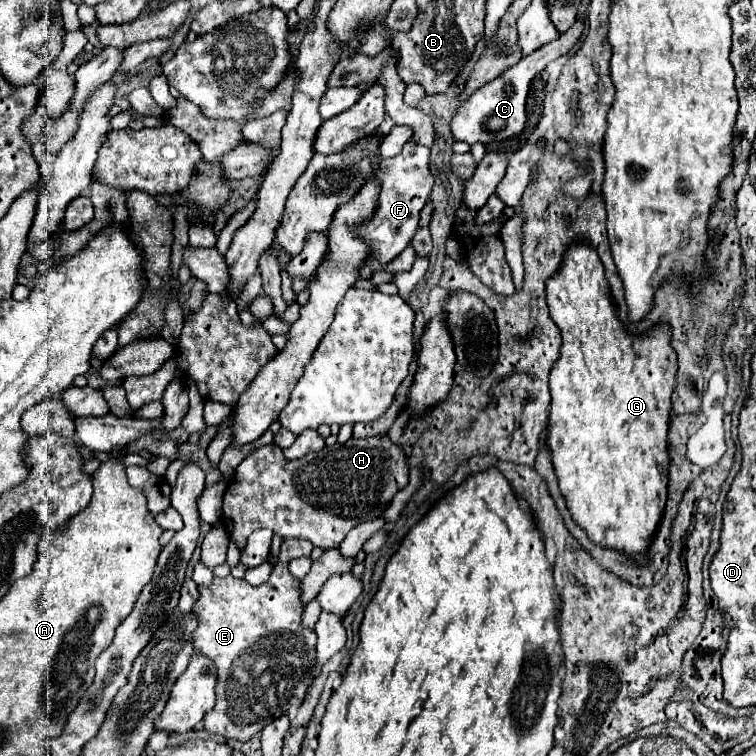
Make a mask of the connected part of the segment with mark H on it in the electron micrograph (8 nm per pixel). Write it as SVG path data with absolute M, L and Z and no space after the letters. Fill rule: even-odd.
M386 434L362 440L350 438L346 444L340 444L338 448L322 448L320 452L310 452L300 460L286 460L282 448L270 444L252 452L238 466L234 482L230 480L224 496L220 522L226 526L228 536L238 544L240 550L246 546L246 538L258 528L268 528L280 538L294 538L294 536L306 538L322 550L338 548L340 542L346 538L346 534L352 530L352 526L380 518L382 510L386 510L396 492L402 490L406 484L408 484L406 454Z

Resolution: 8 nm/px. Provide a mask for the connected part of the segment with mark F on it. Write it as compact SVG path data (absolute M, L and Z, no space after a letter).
M414 140L406 142L398 156L380 162L376 168L376 180L380 184L378 206L370 220L362 220L360 224L352 226L352 232L368 244L368 254L362 264L374 256L380 264L386 266L410 244L420 222L420 210L428 202L430 190L434 186L434 176L430 174L430 148Z

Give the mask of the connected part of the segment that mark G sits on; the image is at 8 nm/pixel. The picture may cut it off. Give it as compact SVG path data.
M572 244L570 250L564 254L562 268L558 274L554 274L546 282L546 294L548 294L548 306L550 306L550 316L556 322L556 326L562 332L562 348L560 348L560 358L556 366L550 372L550 428L548 428L548 448L550 448L550 458L558 476L560 492L566 500L566 506L574 518L574 522L588 534L588 538L596 546L606 546L610 550L620 552L622 556L630 558L632 564L636 566L646 566L646 546L654 540L654 534L658 532L660 520L662 520L662 510L666 506L666 462L670 462L670 454L666 454L666 434L670 428L670 410L672 410L672 394L674 394L674 380L676 380L676 352L670 346L670 330L666 326L658 326L650 330L646 336L628 336L626 330L622 328L620 320L616 318L616 304L610 294L610 286L604 278L604 266L598 258L598 254L588 246L588 244Z

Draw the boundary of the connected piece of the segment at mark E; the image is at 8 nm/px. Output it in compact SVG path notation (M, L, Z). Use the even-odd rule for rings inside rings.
M280 564L272 570L268 582L262 586L250 586L246 580L236 580L232 576L214 578L208 588L200 586L200 598L194 604L194 616L198 618L198 628L192 634L194 654L202 652L208 656L218 672L216 682L216 706L204 716L204 728L214 732L226 740L246 742L254 734L274 722L288 712L290 700L304 700L314 678L316 678L316 662L314 662L314 644L316 634L312 628L302 624L304 606L302 606L302 590L300 580L294 578L286 564Z

